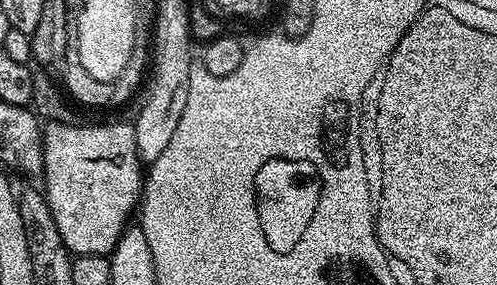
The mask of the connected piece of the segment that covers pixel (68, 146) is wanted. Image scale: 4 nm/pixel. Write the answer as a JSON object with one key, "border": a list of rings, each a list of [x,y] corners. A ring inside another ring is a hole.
{"border":[[[48,123],[43,128],[42,187],[49,210],[57,224],[64,246],[75,256],[110,256],[129,226],[131,211],[136,211],[145,183],[145,168],[139,159],[135,129],[127,124]]]}

